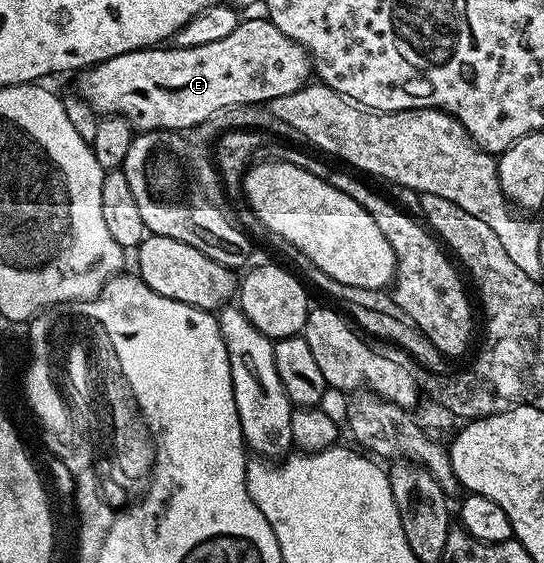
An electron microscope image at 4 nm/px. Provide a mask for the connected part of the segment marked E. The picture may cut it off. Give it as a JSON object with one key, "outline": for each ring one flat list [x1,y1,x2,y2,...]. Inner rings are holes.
{"outline":[[241,19,237,27,231,29,231,33,227,33,227,37,223,37,223,41,210,41,207,45,195,45,194,47,178,47,176,45,147,47,143,51,123,53,122,55,111,57,106,63,97,63,94,67,86,67,76,76,76,79,78,79,75,91,76,94,85,98,87,105,91,105,91,109,96,111,98,116,120,115,121,118,127,120,130,125,136,128,138,132,178,131,184,133,189,128,198,126,201,122,206,121,211,113,218,112,219,109,224,109,227,106,243,106,244,103,267,105,275,97,287,97,287,93,295,93,299,88,306,86,313,74,313,61,303,45,299,45,294,39,287,37,268,19,259,21]]}

